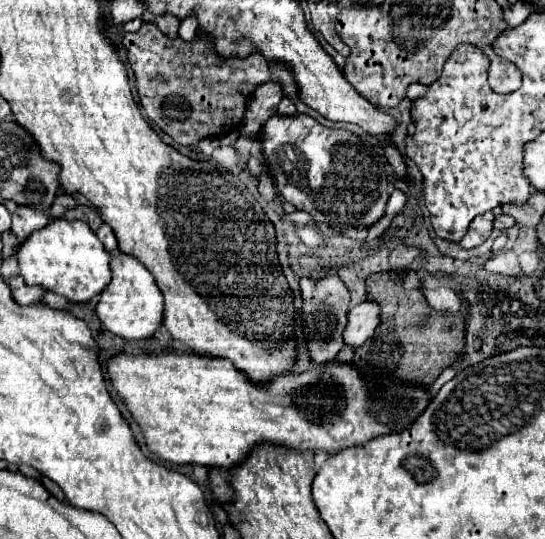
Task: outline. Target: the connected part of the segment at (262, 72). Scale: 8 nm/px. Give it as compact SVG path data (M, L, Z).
M143 23L137 33L125 33L123 37L145 115L183 147L193 147L205 137L219 137L233 131L241 123L255 87L273 81L269 65L261 55L225 61L209 43L201 35L193 43L169 39L155 23Z

